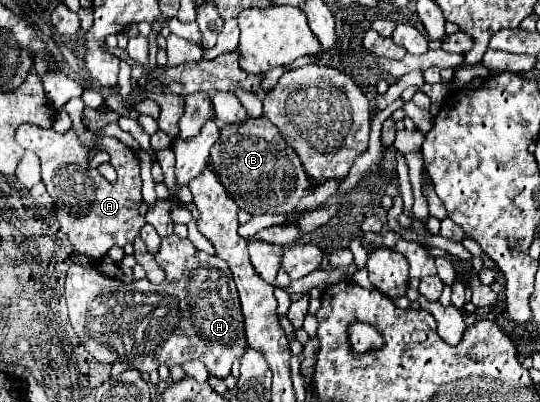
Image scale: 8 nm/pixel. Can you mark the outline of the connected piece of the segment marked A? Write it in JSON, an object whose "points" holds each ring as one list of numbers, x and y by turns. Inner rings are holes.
{"points":[[30,124,18,128,16,140,22,148,36,152,36,156,40,158,42,182,46,184,46,190,54,200,54,214,58,214,60,226,72,242,74,250,82,252,88,258,100,258,112,246,126,246,138,238,140,228,146,224,138,212,142,204,140,164,138,156,126,144,122,144,118,138,100,136,93,146,86,147,72,130,66,134,56,134,54,130,42,130],[96,148,110,155,109,162,118,172,114,184,110,184,96,168,90,166,88,155],[130,172,132,180,126,178],[82,180,86,180,86,188,82,188],[80,188,82,194,90,196,80,196]]}

